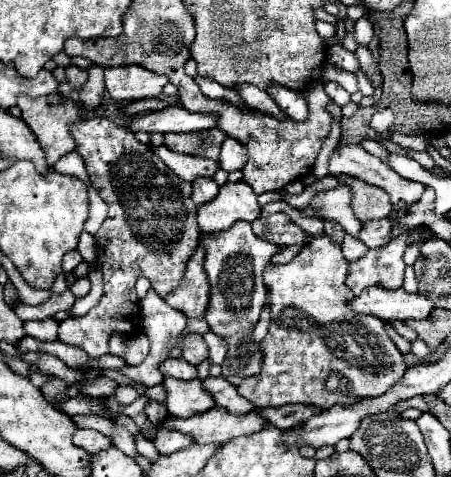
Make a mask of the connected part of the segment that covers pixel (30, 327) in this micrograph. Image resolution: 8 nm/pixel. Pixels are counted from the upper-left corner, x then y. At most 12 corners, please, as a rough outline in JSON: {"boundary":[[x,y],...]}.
{"boundary":[[54,319],[28,321],[26,333],[38,341],[56,341]]}

